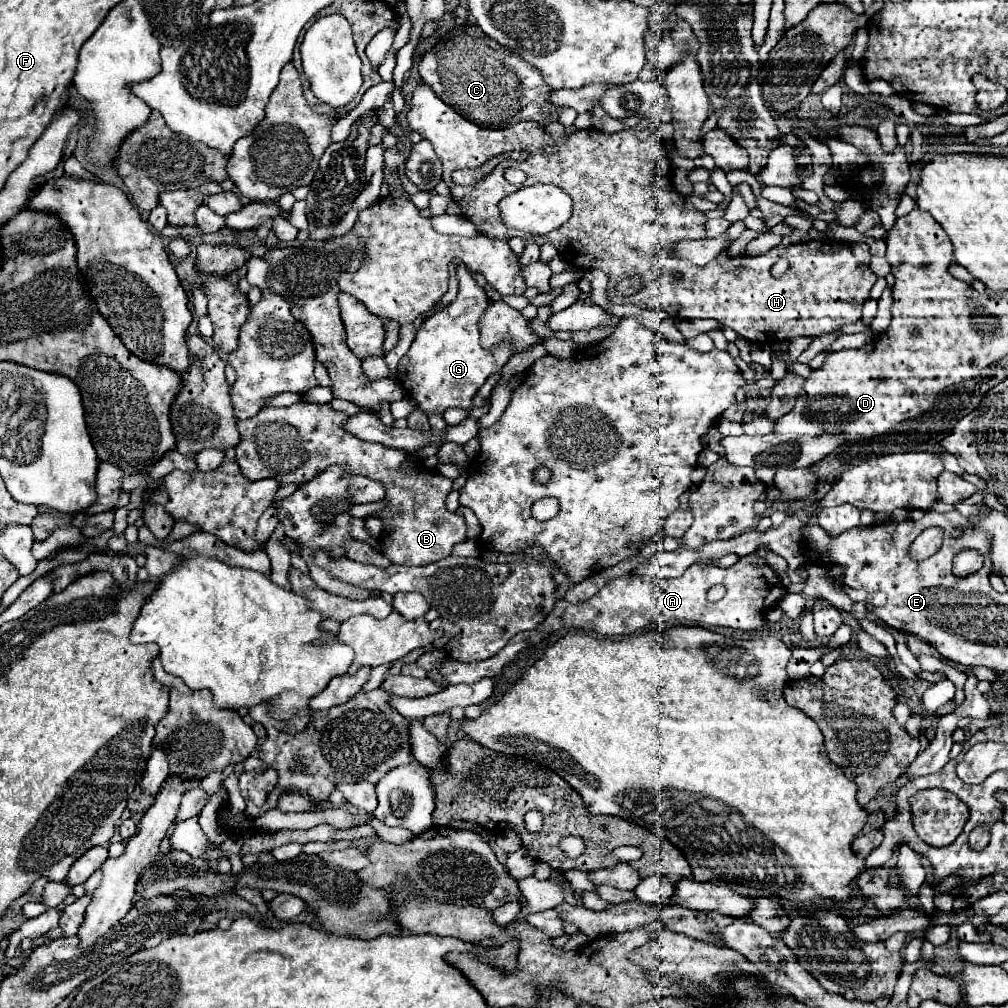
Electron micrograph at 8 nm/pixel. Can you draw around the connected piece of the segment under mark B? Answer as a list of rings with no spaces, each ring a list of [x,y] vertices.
[[[300,400],[286,408],[262,408],[256,416],[238,420],[240,442],[236,446],[236,460],[242,474],[248,480],[276,478],[284,486],[304,484],[332,464],[344,466],[352,470],[352,474],[378,480],[386,486],[388,506],[376,514],[384,522],[382,542],[386,546],[386,558],[394,564],[424,566],[450,556],[456,544],[468,540],[464,518],[448,512],[444,504],[452,490],[452,480],[432,470],[426,472],[426,468],[418,464],[414,466],[418,472],[400,474],[400,466],[408,460],[408,454],[404,450],[356,440],[342,428],[344,418],[346,414],[334,412],[330,404],[308,404]]]

